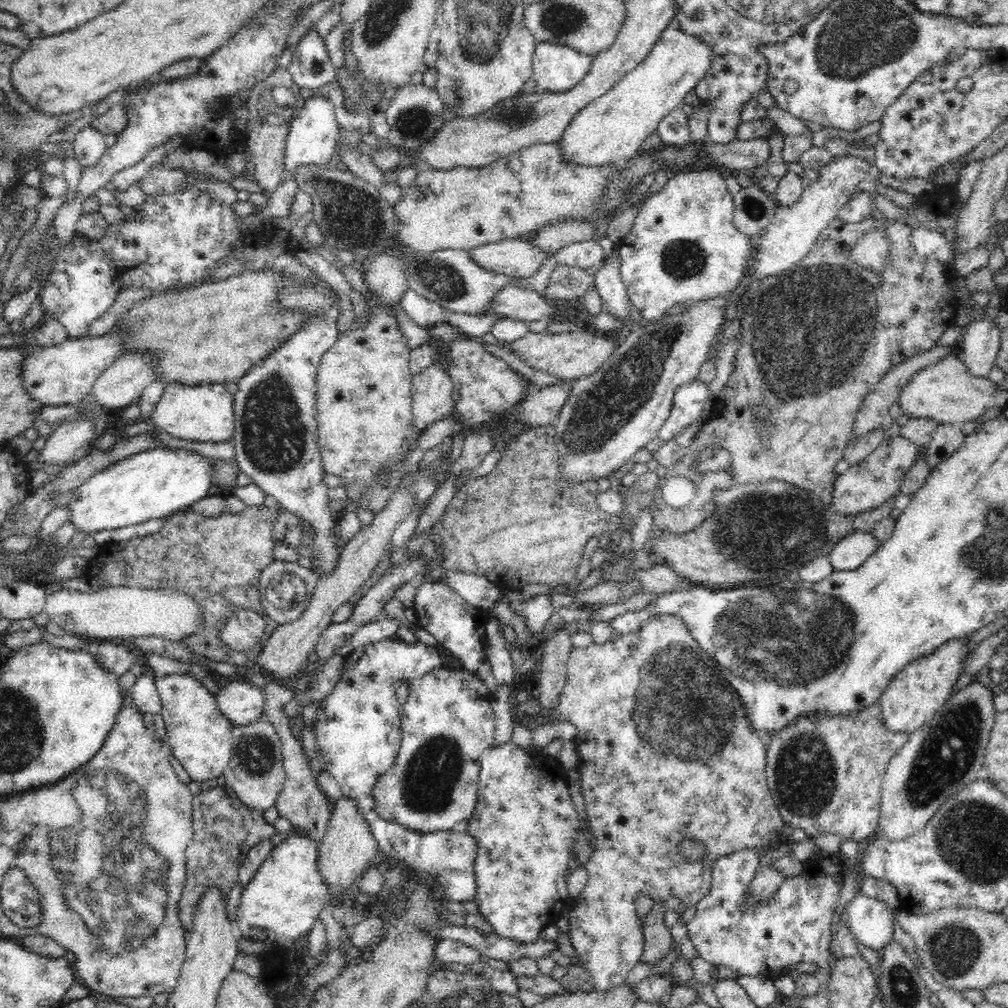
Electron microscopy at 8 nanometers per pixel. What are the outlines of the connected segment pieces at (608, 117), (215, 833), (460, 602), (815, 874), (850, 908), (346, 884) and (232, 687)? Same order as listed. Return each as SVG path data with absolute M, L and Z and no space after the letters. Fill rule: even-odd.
M666 27L648 56L611 90L583 106L565 128L560 141L563 156L578 166L627 163L640 153L641 144L660 121L693 95L711 65L713 52L697 36Z
M218 786L210 788L206 792L200 792L193 795L193 825L194 838L190 841L186 850L186 884L182 890L182 897L179 901L179 918L182 926L187 931L187 938L189 937L191 926L194 922L194 912L196 906L200 902L202 895L212 886L218 885L222 891L223 898L230 892L233 886L236 886L239 881L239 868L245 860L251 847L256 846L261 840L270 839L277 834L275 825L270 824L264 818L263 811L255 811L247 807L238 799L231 798L225 789Z
M426 580L417 588L413 607L416 611L415 624L424 627L438 641L438 646L451 652L462 664L463 670L476 673L487 644L486 622L490 618L489 611L468 604L447 583Z
M777 842L762 849L744 848L744 850L718 857L713 862L710 892L706 894L705 898L702 898L702 901L694 904L696 906L696 916L687 922L690 941L694 943L699 956L704 958L710 965L728 967L737 971L738 975L766 975L776 980L776 978L783 975L788 966L806 962L814 963L816 969L818 969L818 974L822 974L830 980L831 973L835 968L835 961L830 955L830 950L837 947L835 935L832 932L832 922L834 922L834 916L836 916L840 892L842 892L842 886L844 886L842 881L844 871L842 871L841 859L835 855L818 854L807 862L804 874L785 878L770 902L757 904L756 907L743 910L742 902L747 882L753 879L756 874L761 855L776 846L778 846Z
M857 893L856 897L847 903L843 913L848 927L853 931L858 942L876 952L889 946L894 939L894 925L897 923L899 910L904 910L902 905L898 909L888 908L886 902L876 898L869 898L864 893Z
M349 796L332 801L332 814L327 827L323 840L319 842L318 868L330 890L342 892L354 886L364 871L381 858L381 853L370 827L358 812L356 801Z
M231 681L215 697L218 709L232 726L242 726L264 717L263 689L252 686L250 681Z

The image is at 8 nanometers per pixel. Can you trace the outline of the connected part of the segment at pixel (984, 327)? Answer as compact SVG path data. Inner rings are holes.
M979 317L970 322L960 338L964 358L962 362L976 377L987 377L996 365L996 356L1000 349L1000 327L994 319Z

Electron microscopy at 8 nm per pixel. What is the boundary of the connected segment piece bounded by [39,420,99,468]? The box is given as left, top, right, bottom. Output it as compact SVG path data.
M66 420L47 439L46 446L39 452L40 460L64 468L71 464L78 449L92 445L98 436L94 422Z

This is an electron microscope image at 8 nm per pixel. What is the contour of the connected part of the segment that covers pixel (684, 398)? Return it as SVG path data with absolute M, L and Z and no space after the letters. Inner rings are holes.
M699 379L680 386L674 394L671 418L668 418L665 426L662 426L659 439L666 443L698 421L701 418L701 412L709 405L710 400L709 386Z

